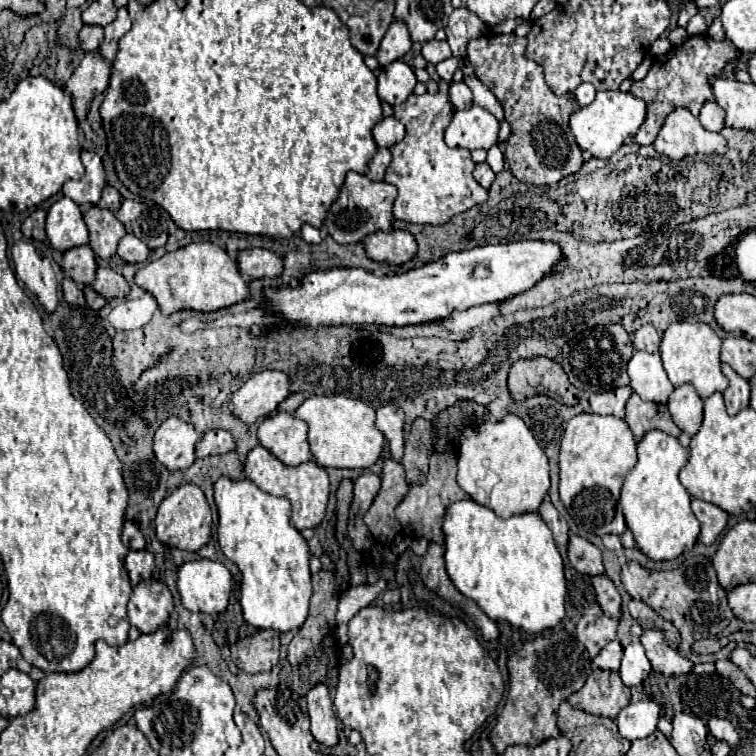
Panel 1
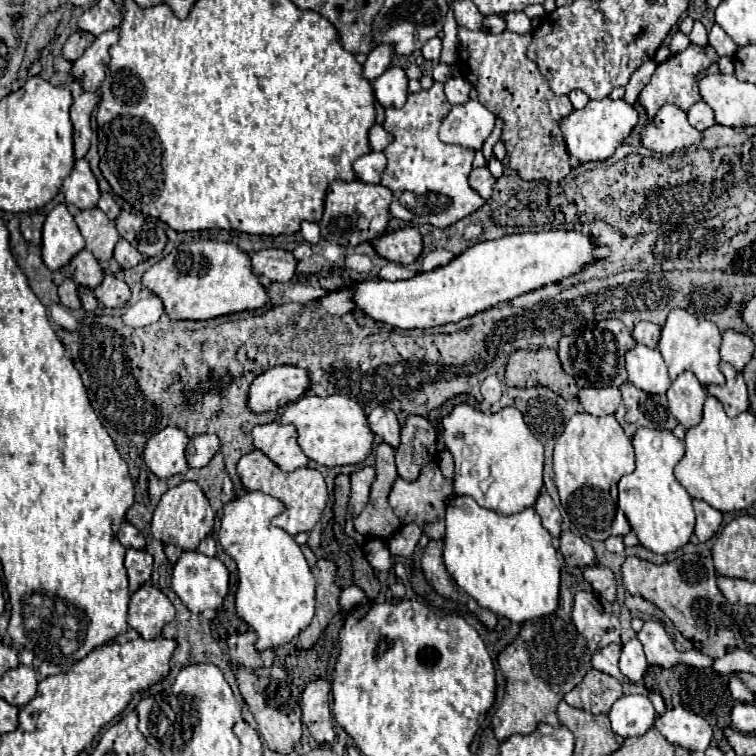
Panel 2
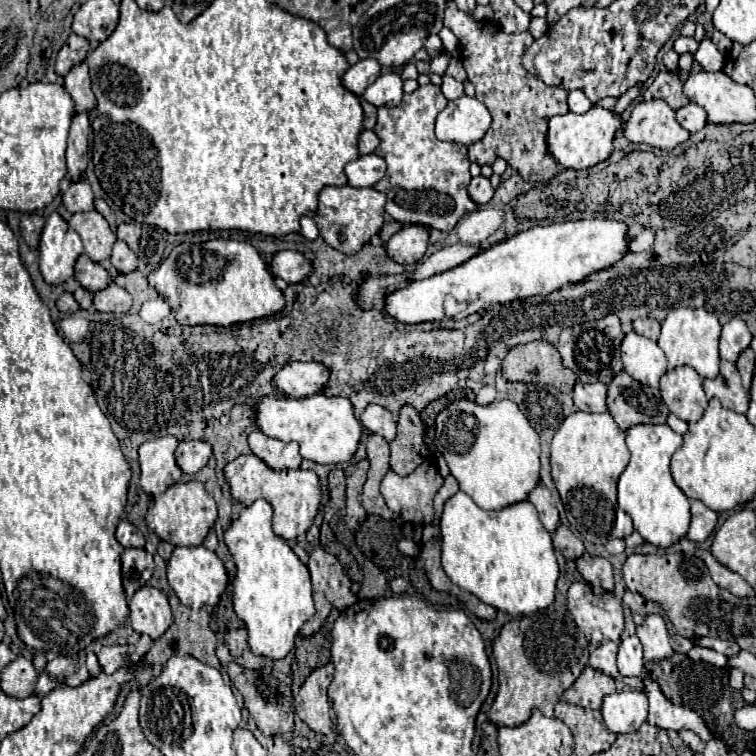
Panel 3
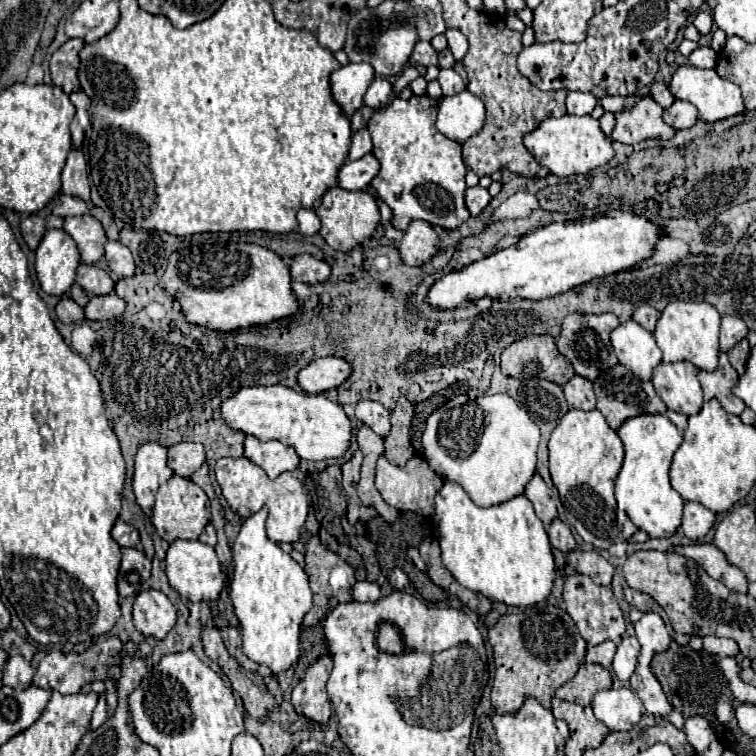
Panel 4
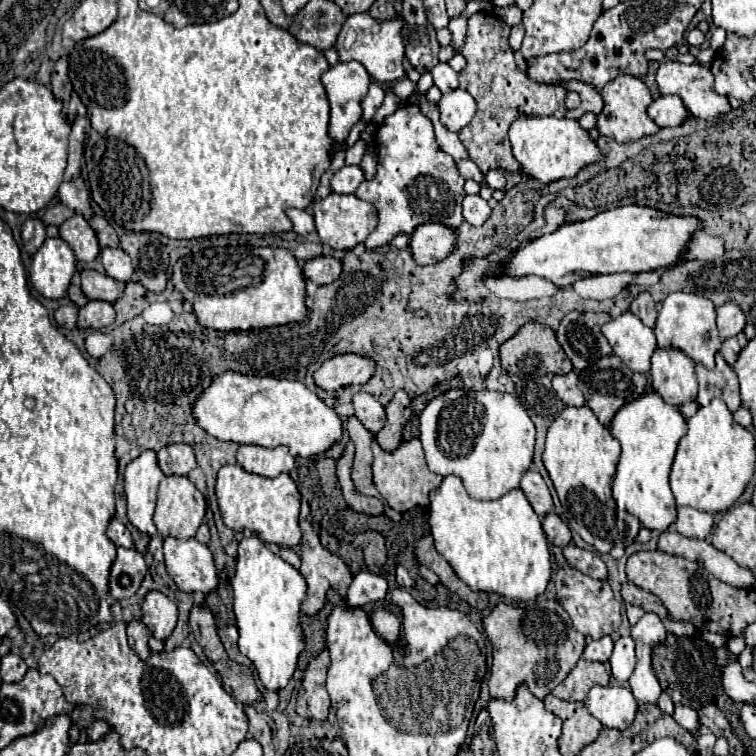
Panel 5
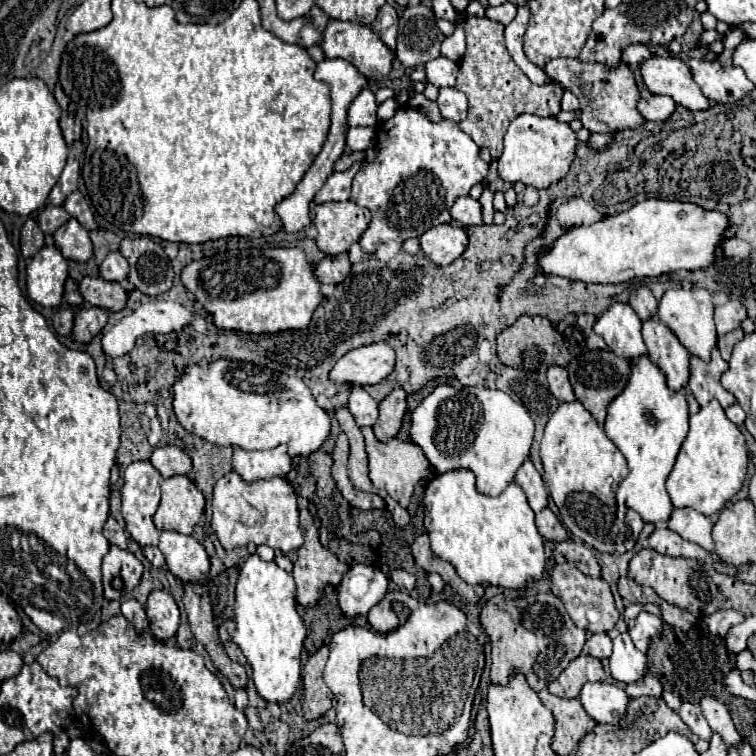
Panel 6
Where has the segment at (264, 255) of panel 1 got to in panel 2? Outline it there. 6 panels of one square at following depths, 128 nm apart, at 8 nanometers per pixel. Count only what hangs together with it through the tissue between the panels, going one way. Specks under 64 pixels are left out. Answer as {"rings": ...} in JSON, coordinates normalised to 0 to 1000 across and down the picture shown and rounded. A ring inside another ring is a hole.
{"rings":[[[354,328],[333,336],[333,360],[360,373],[384,373],[392,360],[392,341],[368,328]]]}

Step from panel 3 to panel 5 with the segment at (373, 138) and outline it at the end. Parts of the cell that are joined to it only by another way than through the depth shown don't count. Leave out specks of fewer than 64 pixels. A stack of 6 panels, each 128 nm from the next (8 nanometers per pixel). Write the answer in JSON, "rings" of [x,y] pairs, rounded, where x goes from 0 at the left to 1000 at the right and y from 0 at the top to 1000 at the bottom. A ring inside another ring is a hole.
{"rings":[[[474,185],[468,193],[463,193],[458,201],[458,217],[476,217],[484,196],[487,196],[484,185]]]}

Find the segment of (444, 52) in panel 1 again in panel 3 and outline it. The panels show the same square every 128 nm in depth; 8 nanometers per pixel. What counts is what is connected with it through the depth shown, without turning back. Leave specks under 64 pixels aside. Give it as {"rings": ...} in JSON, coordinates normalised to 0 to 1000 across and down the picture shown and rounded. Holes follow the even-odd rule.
{"rings":[[[574,45],[574,48],[566,48],[561,63],[563,63],[563,69],[566,69],[569,77],[577,77],[577,74],[585,69],[585,53],[582,53],[577,45]]]}

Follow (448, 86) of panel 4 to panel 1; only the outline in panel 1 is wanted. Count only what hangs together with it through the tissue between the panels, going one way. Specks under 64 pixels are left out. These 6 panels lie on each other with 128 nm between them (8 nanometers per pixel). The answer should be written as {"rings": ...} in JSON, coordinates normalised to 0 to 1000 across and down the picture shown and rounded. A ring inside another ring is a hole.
{"rings":[[[614,108],[595,111],[595,132],[598,132],[603,146],[614,146],[614,143],[622,143],[627,138],[624,135],[624,119]]]}

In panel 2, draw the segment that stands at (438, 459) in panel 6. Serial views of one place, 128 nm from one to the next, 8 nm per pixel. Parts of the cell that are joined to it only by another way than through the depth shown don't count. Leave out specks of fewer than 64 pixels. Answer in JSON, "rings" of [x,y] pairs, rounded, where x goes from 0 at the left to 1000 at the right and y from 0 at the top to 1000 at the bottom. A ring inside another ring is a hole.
{"rings":[[[608,534],[601,540],[595,550],[585,556],[587,561],[587,585],[590,593],[598,598],[603,622],[601,622],[601,656],[590,661],[590,667],[603,656],[624,656],[638,672],[653,675],[659,680],[675,683],[683,677],[690,677],[693,672],[704,672],[709,664],[709,656],[714,656],[717,648],[717,624],[720,624],[720,590],[712,585],[712,579],[698,569],[690,545],[680,537],[672,537],[656,548],[640,548],[627,542],[619,534]],[[550,693],[532,696],[513,714],[513,725],[521,735],[542,735],[558,709],[558,701]]]}

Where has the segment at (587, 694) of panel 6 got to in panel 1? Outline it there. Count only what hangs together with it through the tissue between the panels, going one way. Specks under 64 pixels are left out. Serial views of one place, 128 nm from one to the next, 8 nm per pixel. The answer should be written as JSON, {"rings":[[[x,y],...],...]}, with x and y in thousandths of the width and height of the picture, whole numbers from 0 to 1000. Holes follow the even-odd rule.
{"rings":[[[852,926],[852,929],[833,929],[817,944],[815,955],[817,955],[820,974],[836,981],[836,979],[860,974],[868,966],[870,950],[873,950],[870,931],[862,926]]]}

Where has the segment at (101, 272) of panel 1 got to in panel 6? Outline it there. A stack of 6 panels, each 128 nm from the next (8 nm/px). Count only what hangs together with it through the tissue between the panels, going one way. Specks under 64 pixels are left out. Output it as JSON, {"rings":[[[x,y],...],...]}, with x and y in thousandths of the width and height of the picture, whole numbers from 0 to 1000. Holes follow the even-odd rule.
{"rings":[[[127,405],[108,407],[101,413],[95,447],[103,452],[119,452],[127,442],[132,442],[140,426],[143,426],[143,413],[138,407],[127,407]]]}

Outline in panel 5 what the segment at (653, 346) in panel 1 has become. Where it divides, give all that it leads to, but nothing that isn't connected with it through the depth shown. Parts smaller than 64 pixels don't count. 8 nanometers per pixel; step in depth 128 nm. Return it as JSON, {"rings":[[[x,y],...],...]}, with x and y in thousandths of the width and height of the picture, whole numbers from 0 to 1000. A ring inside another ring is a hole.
{"rings":[[[849,386],[849,389],[844,389],[844,394],[839,394],[839,399],[833,402],[833,413],[839,418],[844,418],[857,434],[865,434],[868,418],[870,418],[870,405],[857,386]]]}

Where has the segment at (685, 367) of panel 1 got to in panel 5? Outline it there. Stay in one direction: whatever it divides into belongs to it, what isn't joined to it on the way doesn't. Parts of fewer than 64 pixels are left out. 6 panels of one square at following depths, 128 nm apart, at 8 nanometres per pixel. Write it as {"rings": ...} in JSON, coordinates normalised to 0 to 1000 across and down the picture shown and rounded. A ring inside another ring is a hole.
{"rings":[[[884,389],[884,394],[876,399],[876,410],[870,413],[865,442],[873,460],[899,460],[907,471],[931,481],[934,487],[944,487],[944,471],[955,458],[947,437],[947,407],[937,394],[923,389]]]}

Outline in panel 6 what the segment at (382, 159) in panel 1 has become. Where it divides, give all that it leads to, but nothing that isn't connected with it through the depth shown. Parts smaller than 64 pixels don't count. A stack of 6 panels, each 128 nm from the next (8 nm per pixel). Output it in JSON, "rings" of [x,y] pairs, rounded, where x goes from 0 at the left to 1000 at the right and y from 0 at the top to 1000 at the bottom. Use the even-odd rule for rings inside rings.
{"rings":[[[468,217],[466,222],[455,225],[455,228],[442,228],[429,249],[421,251],[421,257],[415,259],[418,270],[429,270],[429,267],[458,267],[463,259],[463,246],[466,246],[466,235],[474,228],[476,217]]]}

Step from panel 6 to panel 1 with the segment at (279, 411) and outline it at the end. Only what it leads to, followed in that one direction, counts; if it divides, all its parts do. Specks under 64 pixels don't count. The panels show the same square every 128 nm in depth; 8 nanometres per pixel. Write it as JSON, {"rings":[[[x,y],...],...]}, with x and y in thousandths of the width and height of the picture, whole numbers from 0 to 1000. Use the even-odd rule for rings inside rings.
{"rings":[[[410,524],[392,545],[394,553],[407,558],[407,585],[413,603],[429,619],[489,619],[508,595],[508,574],[495,563],[497,545],[479,529],[458,524]]]}

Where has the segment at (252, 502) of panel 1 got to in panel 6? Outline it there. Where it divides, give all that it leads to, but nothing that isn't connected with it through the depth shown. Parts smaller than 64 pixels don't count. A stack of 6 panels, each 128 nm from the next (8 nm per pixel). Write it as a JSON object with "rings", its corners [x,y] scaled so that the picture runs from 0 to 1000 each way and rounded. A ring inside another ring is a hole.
{"rings":[[[339,730],[317,746],[310,799],[312,836],[307,847],[333,881],[333,899],[341,918],[354,929],[378,929],[397,905],[397,862],[405,828],[392,810],[389,765],[365,743],[349,743]]]}

